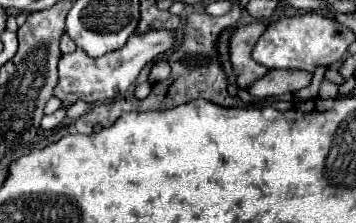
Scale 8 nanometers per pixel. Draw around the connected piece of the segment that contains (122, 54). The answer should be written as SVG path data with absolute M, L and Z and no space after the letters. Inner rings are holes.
M149 30L143 34L131 34L127 44L115 52L109 52L99 58L89 58L83 54L83 50L75 50L73 54L65 54L59 60L59 84L55 86L55 96L61 98L65 106L75 104L77 100L83 102L105 102L113 100L117 94L123 94L139 76L141 68L157 58L159 54L171 50L177 44L177 32L175 30Z

